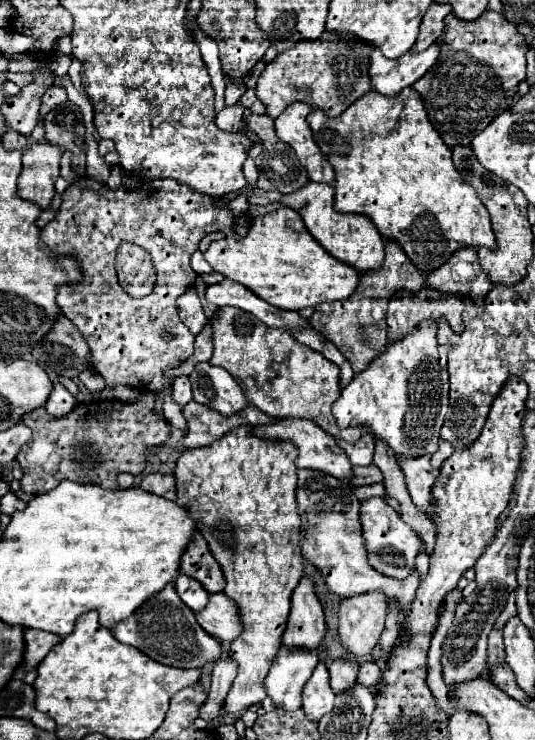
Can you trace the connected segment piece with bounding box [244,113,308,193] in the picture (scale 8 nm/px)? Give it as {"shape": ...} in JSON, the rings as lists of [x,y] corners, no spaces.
{"shape":[[[246,115],[244,117],[246,121],[246,127],[250,131],[254,131],[260,139],[262,139],[262,145],[264,145],[264,151],[256,157],[256,165],[260,169],[260,175],[258,175],[258,189],[264,189],[264,191],[280,191],[280,193],[292,193],[292,191],[298,191],[300,187],[304,187],[308,183],[308,173],[306,169],[300,165],[294,149],[288,145],[288,143],[282,143],[276,135],[274,135],[274,127],[272,127],[272,119],[268,115]]]}

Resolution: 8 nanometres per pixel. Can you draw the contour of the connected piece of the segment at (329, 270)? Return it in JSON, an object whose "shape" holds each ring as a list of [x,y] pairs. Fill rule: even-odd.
{"shape":[[[280,207],[266,217],[254,219],[248,235],[240,241],[212,241],[204,257],[214,271],[242,283],[260,299],[266,299],[266,303],[290,311],[346,299],[360,283],[360,273],[352,265],[330,257],[290,207]]]}

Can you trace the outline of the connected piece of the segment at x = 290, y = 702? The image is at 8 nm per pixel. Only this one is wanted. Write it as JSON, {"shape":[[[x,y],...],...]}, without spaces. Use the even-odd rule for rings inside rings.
{"shape":[[[280,647],[264,679],[264,689],[278,709],[300,709],[302,687],[310,679],[316,663],[316,651],[286,651],[286,647]]]}

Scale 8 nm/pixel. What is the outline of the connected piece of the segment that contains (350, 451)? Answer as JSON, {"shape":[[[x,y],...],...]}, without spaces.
{"shape":[[[364,433],[358,443],[350,445],[350,443],[342,443],[338,441],[338,445],[346,451],[348,459],[352,465],[370,465],[372,463],[372,453],[374,453],[374,437],[370,433]]]}

